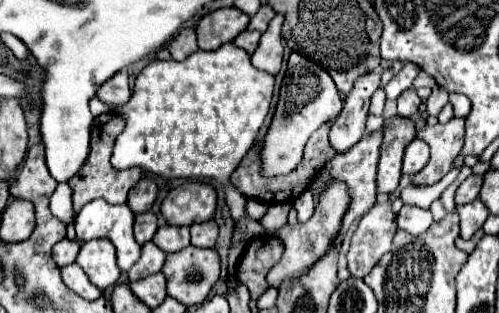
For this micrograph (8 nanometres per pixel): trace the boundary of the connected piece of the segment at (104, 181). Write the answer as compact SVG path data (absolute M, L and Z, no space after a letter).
M106 113L94 119L92 123L92 147L90 147L90 155L86 159L86 163L82 165L82 169L78 171L78 175L74 175L74 179L68 181L68 185L72 187L72 199L74 199L74 209L80 211L82 205L86 205L92 199L106 199L108 203L126 203L126 195L128 189L138 183L138 179L142 177L142 169L140 167L132 167L132 169L124 169L118 171L112 167L110 157L112 157L112 147L114 141L118 137L118 133L124 129L124 119L116 113Z

